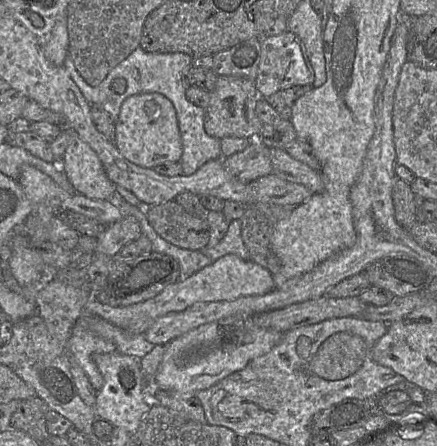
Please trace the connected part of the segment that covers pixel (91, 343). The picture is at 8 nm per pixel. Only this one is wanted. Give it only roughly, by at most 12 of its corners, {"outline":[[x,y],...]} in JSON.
{"outline":[[83,312],[67,350],[99,391],[104,379],[92,357],[118,352],[114,343],[89,330]]}

